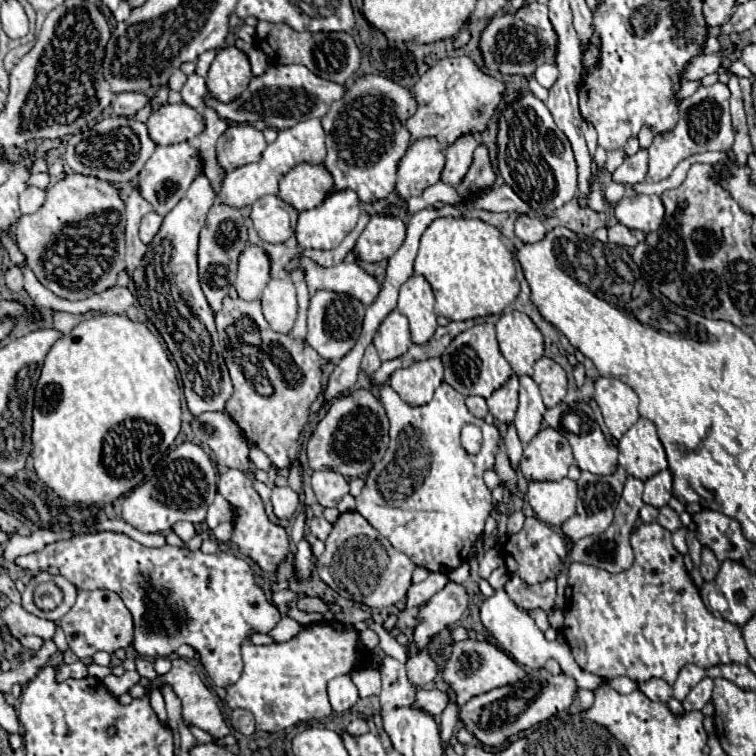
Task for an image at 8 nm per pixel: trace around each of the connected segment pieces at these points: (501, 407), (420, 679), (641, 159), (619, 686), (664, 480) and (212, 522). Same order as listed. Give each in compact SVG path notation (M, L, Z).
M512 375L506 385L496 389L488 399L488 409L500 425L510 425L518 407L518 377Z
M416 651L410 655L408 663L408 681L412 681L412 685L422 687L434 681L434 677L438 675L438 665L430 659L428 651Z
M640 149L638 153L624 159L624 163L612 173L612 179L624 185L642 183L648 171L648 151Z
M616 677L616 679L610 679L608 685L610 685L612 689L616 689L618 693L622 693L622 695L628 695L628 693L632 693L632 691L638 689L638 683L632 681L632 679L628 679L628 677Z
M668 469L656 473L644 483L644 493L642 493L644 503L652 507L664 507L668 505L670 497L672 497L672 473Z
M218 493L216 499L214 499L214 503L212 503L210 509L208 509L206 525L208 525L210 529L214 529L218 523L222 523L222 521L230 521L230 519L232 519L232 505Z

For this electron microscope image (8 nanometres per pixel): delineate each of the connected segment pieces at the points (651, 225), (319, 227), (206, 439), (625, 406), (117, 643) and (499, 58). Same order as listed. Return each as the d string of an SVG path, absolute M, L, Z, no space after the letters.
M632 195L622 197L614 205L618 223L642 233L656 231L664 221L664 203L658 195Z
M350 189L334 191L318 207L302 211L298 215L298 225L296 225L298 247L300 249L334 249L356 227L358 217L360 217L358 195L354 191L350 191Z
M202 413L200 417L194 417L192 433L200 443L208 443L208 447L214 451L218 465L240 469L254 485L256 491L260 491L264 505L270 505L270 487L256 481L254 477L254 465L248 457L248 441L240 433L240 427L224 413Z
M598 377L594 401L602 411L606 427L616 439L620 439L640 419L638 395L632 387L618 379Z
M78 591L78 599L74 607L60 619L60 627L66 633L70 649L80 657L92 657L96 651L114 653L116 649L126 649L132 645L132 633L134 633L134 621L132 613L128 613L128 607L120 599L118 593L112 591Z
M530 3L516 13L504 13L492 17L490 25L484 29L480 39L480 49L490 71L500 71L502 75L534 75L536 67L542 63L556 63L556 33L548 19L548 7L542 3Z

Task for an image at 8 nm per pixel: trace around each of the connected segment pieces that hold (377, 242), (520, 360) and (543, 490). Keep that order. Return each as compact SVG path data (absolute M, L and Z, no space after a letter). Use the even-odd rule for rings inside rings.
M372 215L354 245L354 255L368 263L390 259L404 243L404 237L406 225L400 217Z
M506 311L496 323L500 351L516 375L532 375L532 365L544 355L543 335L520 311Z
M572 479L562 481L530 481L528 501L536 517L552 527L560 527L576 513L576 483Z

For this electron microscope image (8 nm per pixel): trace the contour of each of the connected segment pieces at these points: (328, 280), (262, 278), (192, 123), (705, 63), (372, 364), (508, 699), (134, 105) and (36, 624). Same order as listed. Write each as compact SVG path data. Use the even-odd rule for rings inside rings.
M296 253L284 265L286 273L290 273L292 269L302 269L310 293L316 293L320 289L348 293L350 297L356 297L364 305L370 305L380 291L380 283L364 269L360 269L356 263L344 261L334 267L320 267L314 261L308 261L308 257L300 257L300 253Z
M248 245L238 259L238 275L234 283L238 297L246 301L258 301L268 281L270 281L268 255L260 247Z
M168 103L152 111L146 127L156 145L172 145L198 137L204 129L204 117L186 103Z
M728 47L724 51L718 51L714 55L704 55L694 57L686 67L684 67L684 81L700 81L708 73L716 73L722 65L722 59L728 57L734 51L734 47Z
M370 345L368 349L366 349L366 353L364 353L364 359L362 359L362 369L368 373L368 375L372 375L378 367L380 367L380 357L378 357L378 353L376 353L376 349L374 349L374 345Z
M538 669L514 685L492 689L478 697L472 697L464 707L460 707L460 721L464 727L486 747L500 747L508 737L526 731L548 717L566 711L576 697L576 683L568 675L552 675L546 669Z
M120 93L116 95L116 99L112 101L112 109L114 115L122 115L122 117L132 117L136 115L138 109L142 109L148 103L148 97L144 93Z
M10 603L2 611L2 621L10 627L10 631L16 639L24 637L24 635L38 635L42 639L52 639L56 633L54 621L40 619L40 617L24 611L20 605L14 605L14 603Z

